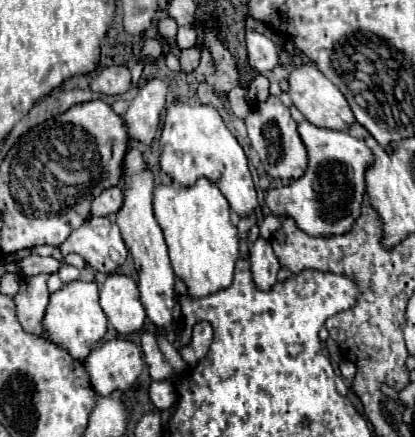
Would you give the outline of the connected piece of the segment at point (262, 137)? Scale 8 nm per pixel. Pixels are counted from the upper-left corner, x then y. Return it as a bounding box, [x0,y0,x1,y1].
[244,96,308,180]

